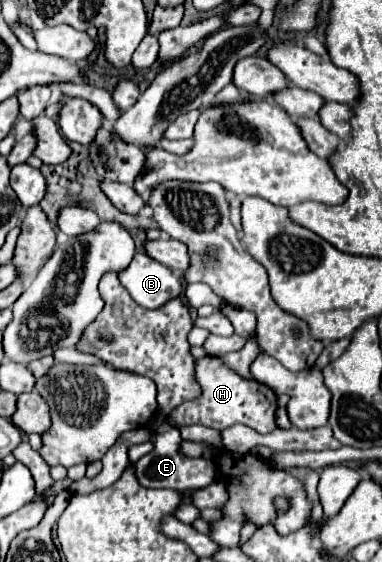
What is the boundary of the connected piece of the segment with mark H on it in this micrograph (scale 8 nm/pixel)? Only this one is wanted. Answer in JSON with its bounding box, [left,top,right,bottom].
[171,358,277,434]

